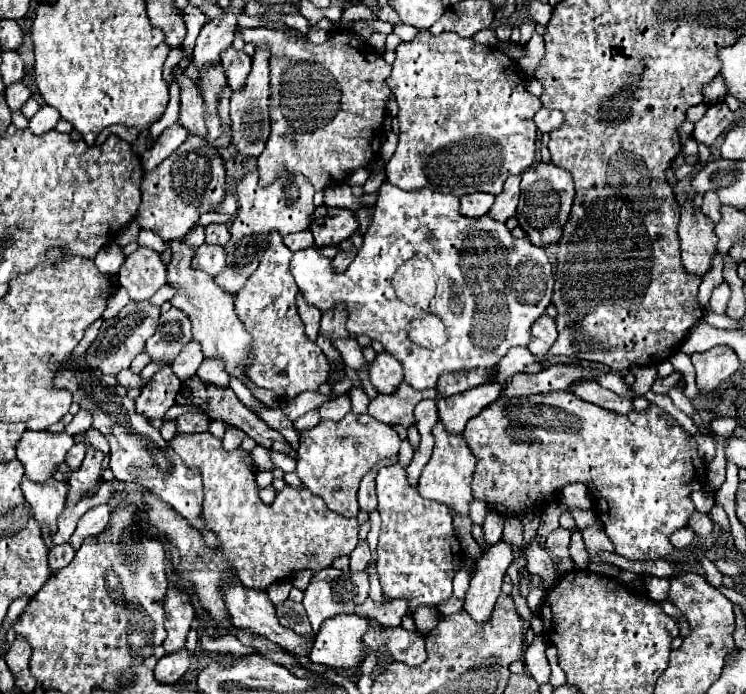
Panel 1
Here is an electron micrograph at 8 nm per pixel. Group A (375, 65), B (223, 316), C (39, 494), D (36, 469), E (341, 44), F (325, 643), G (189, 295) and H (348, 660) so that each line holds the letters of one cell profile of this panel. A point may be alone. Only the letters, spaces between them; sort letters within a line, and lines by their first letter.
A E
B G
C
D
F H

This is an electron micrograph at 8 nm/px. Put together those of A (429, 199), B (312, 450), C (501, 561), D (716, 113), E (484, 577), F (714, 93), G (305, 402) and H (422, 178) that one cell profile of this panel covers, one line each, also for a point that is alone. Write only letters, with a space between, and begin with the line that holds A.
A
B
C E
D
F
G
H

